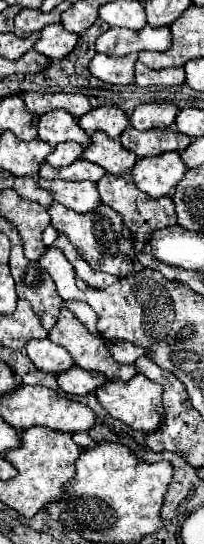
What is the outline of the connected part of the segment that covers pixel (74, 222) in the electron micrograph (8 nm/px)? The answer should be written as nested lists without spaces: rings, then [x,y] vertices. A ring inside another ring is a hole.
[[[54,201],[48,207],[48,213],[52,217],[52,227],[70,239],[74,249],[84,257],[84,261],[90,263],[90,267],[116,277],[124,277],[132,271],[142,269],[142,265],[138,265],[138,259],[134,257],[134,245],[130,245],[130,241],[126,241],[126,237],[122,235],[122,217],[112,207],[98,205],[98,209],[92,209],[88,213],[76,213]]]

